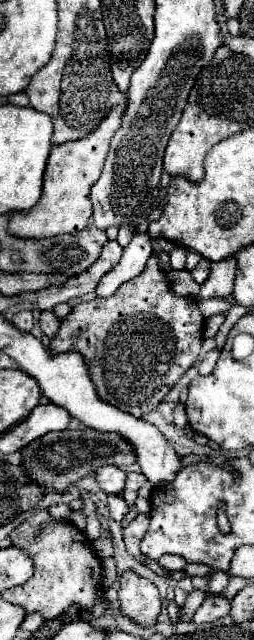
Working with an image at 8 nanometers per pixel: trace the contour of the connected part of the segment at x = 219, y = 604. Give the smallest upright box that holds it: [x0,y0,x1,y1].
[193,592,231,624]

